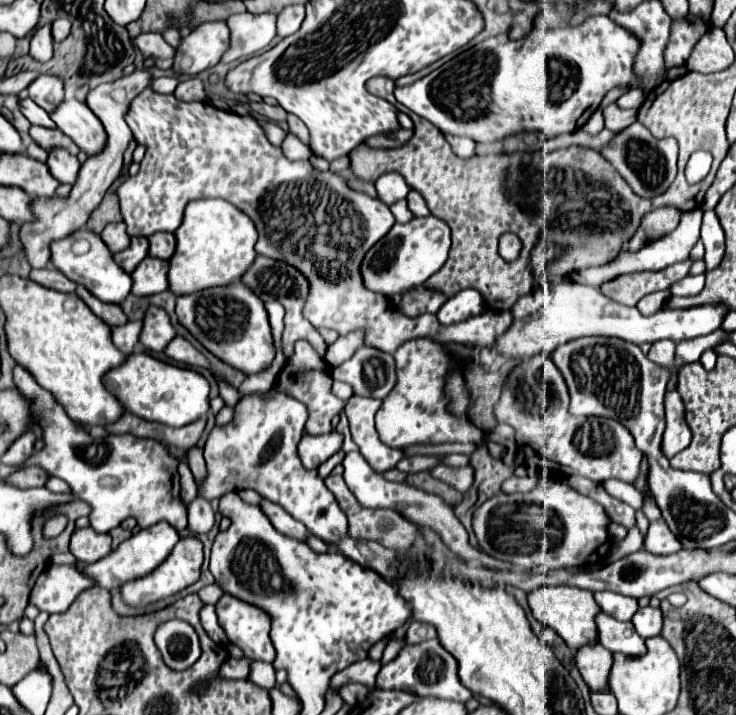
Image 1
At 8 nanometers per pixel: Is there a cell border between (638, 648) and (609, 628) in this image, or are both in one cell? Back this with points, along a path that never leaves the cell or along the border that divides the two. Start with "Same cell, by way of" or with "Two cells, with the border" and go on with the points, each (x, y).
Same cell, by way of (630, 644)

